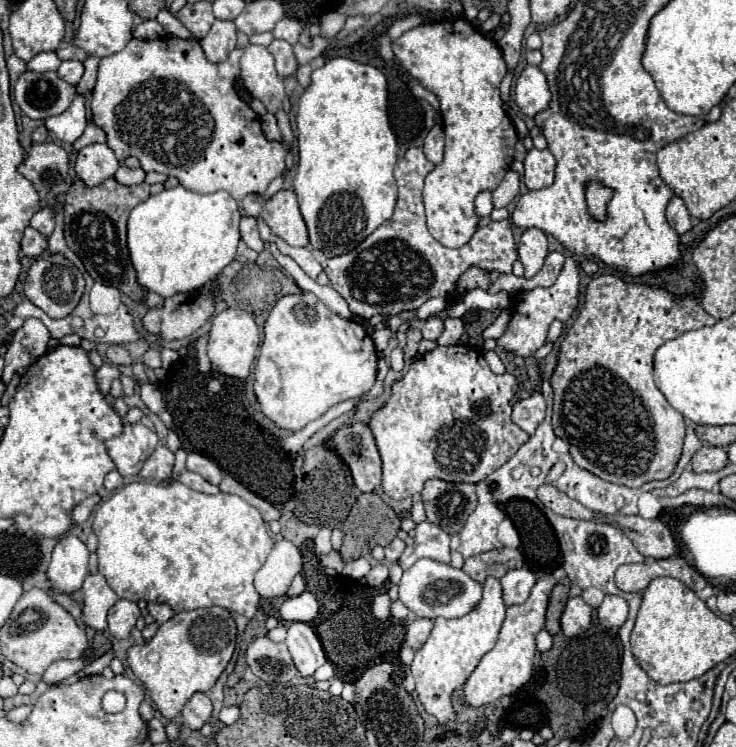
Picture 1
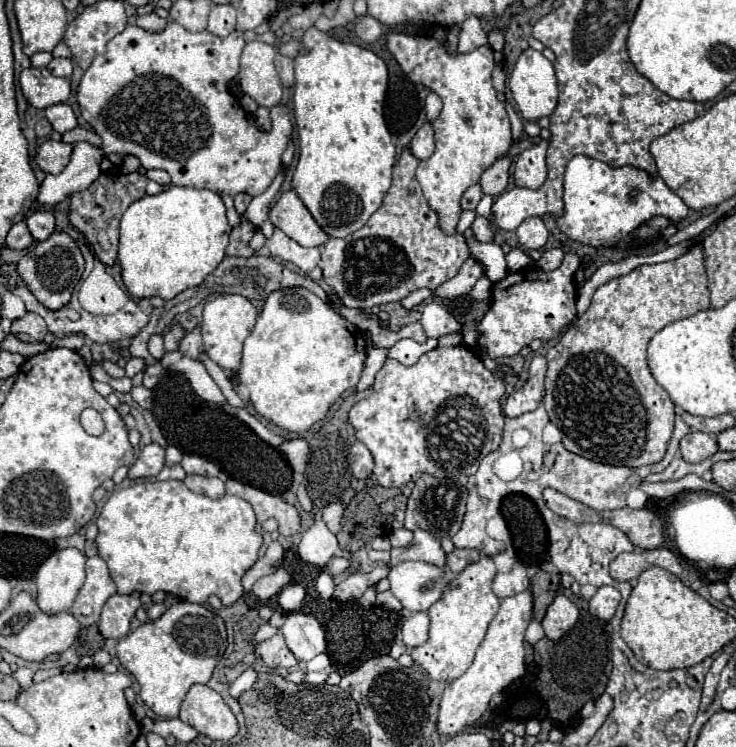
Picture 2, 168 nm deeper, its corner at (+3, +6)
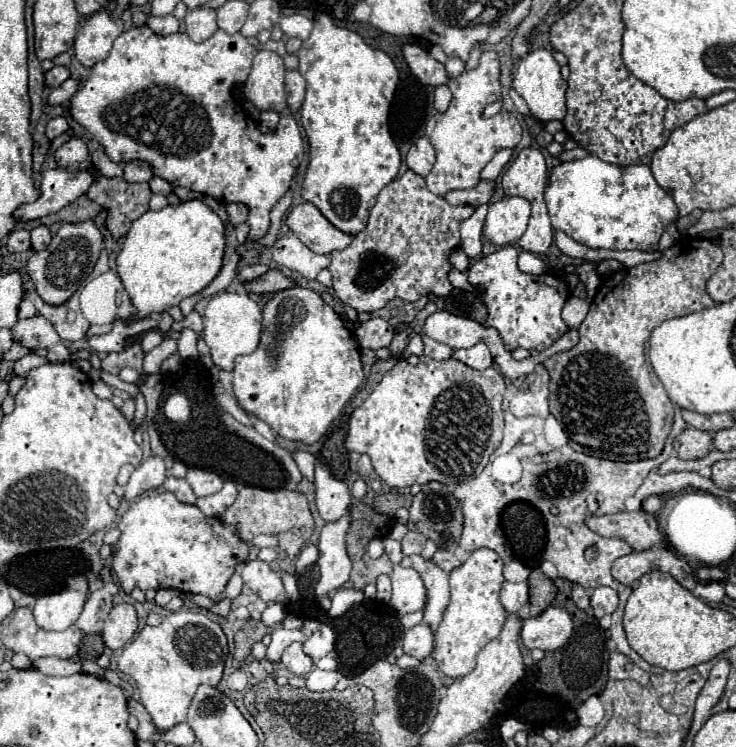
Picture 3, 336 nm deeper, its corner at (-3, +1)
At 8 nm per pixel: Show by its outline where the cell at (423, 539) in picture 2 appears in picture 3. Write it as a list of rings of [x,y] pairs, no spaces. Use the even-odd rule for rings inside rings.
[[[410,555],[410,557],[404,557],[402,567],[412,567],[416,569],[422,579],[424,579],[424,585],[428,589],[428,601],[426,601],[426,609],[424,609],[424,621],[436,629],[440,619],[442,619],[442,611],[444,607],[448,605],[448,595],[450,595],[450,589],[448,589],[448,573],[442,571],[432,559],[424,559],[422,555]]]

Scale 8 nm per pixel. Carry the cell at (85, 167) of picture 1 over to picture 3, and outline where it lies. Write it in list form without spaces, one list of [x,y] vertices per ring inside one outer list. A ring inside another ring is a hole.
[[[48,169],[42,175],[40,199],[20,207],[16,211],[16,217],[22,221],[30,221],[50,213],[58,213],[62,207],[70,205],[80,195],[86,195],[86,191],[94,181],[96,181],[96,175],[90,169],[80,169],[80,171]]]

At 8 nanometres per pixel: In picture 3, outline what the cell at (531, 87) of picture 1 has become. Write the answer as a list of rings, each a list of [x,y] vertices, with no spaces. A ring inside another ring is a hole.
[[[534,49],[528,55],[522,57],[516,75],[514,75],[514,83],[512,89],[516,93],[520,93],[520,97],[528,103],[530,107],[530,115],[542,123],[546,121],[562,121],[566,115],[566,81],[560,75],[560,65],[556,63],[556,59],[552,57],[550,51],[546,49]]]

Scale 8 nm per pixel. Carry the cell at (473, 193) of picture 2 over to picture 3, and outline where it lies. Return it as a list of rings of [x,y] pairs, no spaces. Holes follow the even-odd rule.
[[[408,169],[402,177],[394,179],[380,191],[378,201],[370,211],[368,227],[360,235],[356,235],[346,249],[330,253],[332,261],[328,271],[332,273],[334,279],[332,289],[336,297],[344,305],[356,309],[358,313],[372,313],[376,309],[382,309],[394,297],[414,303],[424,295],[434,295],[434,297],[450,295],[454,289],[452,283],[448,281],[448,273],[454,269],[450,263],[450,255],[460,247],[460,223],[466,221],[474,211],[476,211],[474,205],[450,207],[448,201],[432,195],[426,189],[424,177]]]

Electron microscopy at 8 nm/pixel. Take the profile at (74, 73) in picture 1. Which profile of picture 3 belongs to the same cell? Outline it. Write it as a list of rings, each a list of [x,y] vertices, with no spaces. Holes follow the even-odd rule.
[[[52,67],[52,69],[46,73],[46,85],[48,85],[48,87],[58,87],[58,85],[62,85],[68,77],[70,77],[70,69],[68,69],[68,67]]]

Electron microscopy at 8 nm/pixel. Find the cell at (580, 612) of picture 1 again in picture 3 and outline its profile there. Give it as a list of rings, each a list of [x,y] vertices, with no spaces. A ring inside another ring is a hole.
[[[548,607],[542,615],[524,621],[520,637],[528,649],[556,651],[568,643],[572,629],[572,617],[564,607]]]

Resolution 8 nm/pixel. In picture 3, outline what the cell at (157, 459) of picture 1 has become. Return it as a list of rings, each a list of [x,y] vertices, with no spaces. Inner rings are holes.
[[[148,457],[146,461],[142,461],[136,471],[132,473],[128,485],[126,485],[126,493],[124,493],[124,499],[132,501],[136,499],[140,493],[148,491],[148,489],[156,489],[164,483],[166,479],[166,467],[164,467],[164,461],[162,457]]]

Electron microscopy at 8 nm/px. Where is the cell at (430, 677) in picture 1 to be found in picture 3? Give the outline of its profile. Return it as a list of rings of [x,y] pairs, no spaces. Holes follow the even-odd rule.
[[[490,549],[470,553],[468,559],[450,573],[450,603],[436,629],[436,647],[432,653],[438,669],[446,677],[456,679],[468,675],[476,667],[480,649],[500,633],[508,615],[498,597],[502,581],[502,559]]]

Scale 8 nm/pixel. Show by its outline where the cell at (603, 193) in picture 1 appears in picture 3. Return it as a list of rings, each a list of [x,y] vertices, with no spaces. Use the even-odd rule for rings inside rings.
[[[594,155],[556,165],[544,197],[552,227],[592,249],[656,251],[660,235],[678,217],[674,199],[656,185],[648,165],[618,167]]]

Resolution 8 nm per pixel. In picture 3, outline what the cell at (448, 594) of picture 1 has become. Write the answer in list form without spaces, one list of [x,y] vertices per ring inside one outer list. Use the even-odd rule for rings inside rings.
[[[394,565],[392,571],[392,599],[390,607],[396,611],[396,615],[406,615],[414,611],[424,611],[428,591],[426,585],[416,569],[404,569],[400,565]]]

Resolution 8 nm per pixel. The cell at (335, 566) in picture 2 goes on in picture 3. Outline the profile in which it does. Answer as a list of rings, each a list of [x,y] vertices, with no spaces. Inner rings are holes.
[[[348,515],[344,519],[338,519],[336,523],[326,523],[320,533],[320,581],[316,585],[316,599],[322,598],[326,593],[332,593],[340,589],[348,579],[352,571],[352,561],[346,553],[344,535],[348,529]]]

